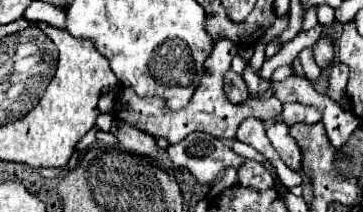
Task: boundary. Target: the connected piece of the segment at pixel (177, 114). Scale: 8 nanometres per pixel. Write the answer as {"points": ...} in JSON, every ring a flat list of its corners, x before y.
{"points":[[220,39,214,45,214,53,210,55,210,77,206,77,206,81,202,81,202,85,198,85,198,93,194,93,194,97,190,99,190,105,186,105,178,111,162,109,160,99,142,99,134,93,132,87,122,87,118,101,114,105,116,119,120,123,132,125,140,131,146,131,154,137,166,137,170,143,182,141,190,131,204,131,204,133,210,133,212,137,230,141,236,137,240,123,248,117,256,117,260,121,274,121,282,113,282,103,276,97,250,97,242,105,234,105,226,99,224,89,222,89,222,81,224,81,226,69,231,68,231,61,237,54,238,47,232,41]]}

